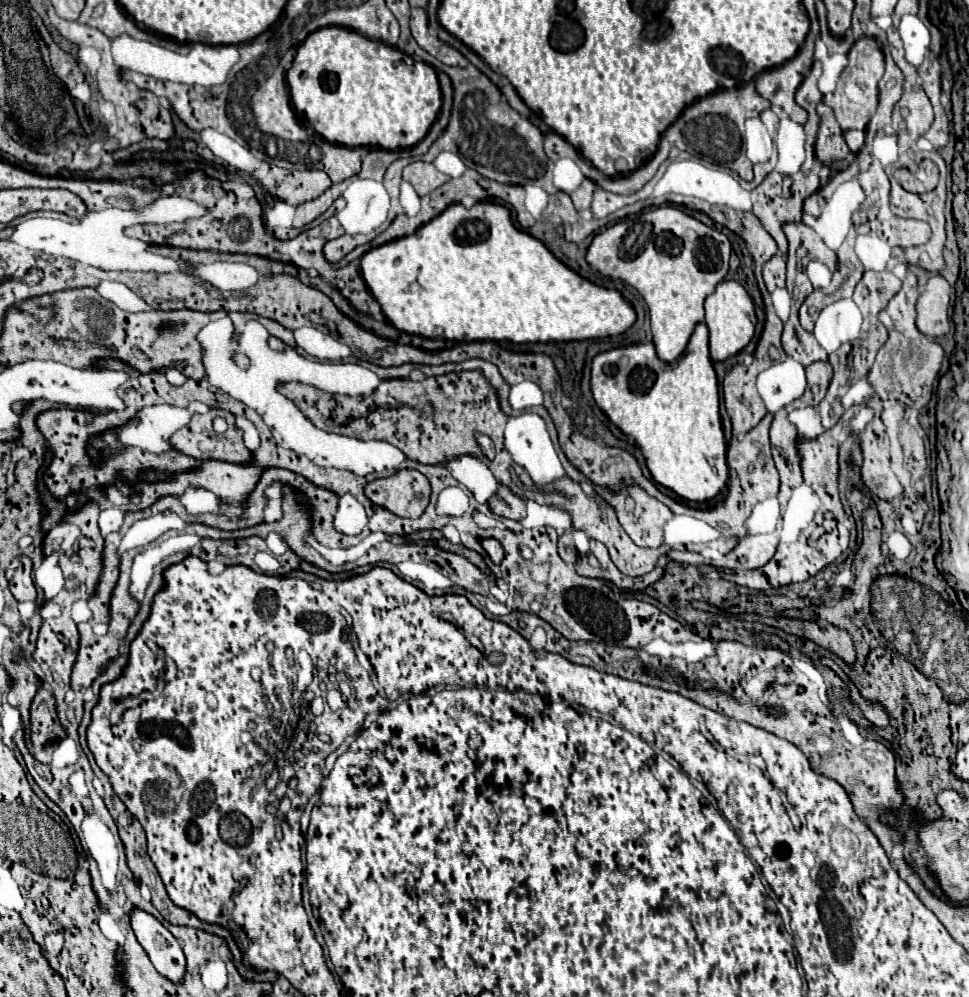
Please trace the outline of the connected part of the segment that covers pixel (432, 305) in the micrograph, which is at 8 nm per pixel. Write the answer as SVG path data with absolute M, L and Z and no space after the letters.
M478 201L470 209L466 209L462 203L454 203L448 209L444 209L438 217L434 217L430 223L422 225L408 237L400 237L396 241L388 241L388 245L380 245L364 253L362 257L362 267L360 273L374 295L374 299L380 303L382 313L386 319L400 331L406 333L416 333L422 337L446 337L452 341L512 341L512 343L548 343L548 341L582 341L582 339L594 339L594 337L612 337L618 333L624 333L634 321L636 321L636 311L634 307L622 297L620 291L616 289L606 289L600 285L594 285L592 281L580 277L576 271L566 267L562 261L558 261L552 251L536 237L530 233L518 229L512 221L510 209L492 203L492 201Z

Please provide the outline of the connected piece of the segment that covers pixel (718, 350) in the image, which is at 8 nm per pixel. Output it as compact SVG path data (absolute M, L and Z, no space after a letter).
M720 281L716 285L716 291L706 297L704 307L706 307L706 325L710 329L712 361L724 361L742 351L750 343L756 327L756 313L750 295L738 281Z

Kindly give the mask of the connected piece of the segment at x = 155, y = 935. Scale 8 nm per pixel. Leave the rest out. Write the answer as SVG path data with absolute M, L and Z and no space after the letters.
M134 907L130 921L136 939L148 953L154 967L168 979L180 981L184 975L184 953L174 935L150 913Z

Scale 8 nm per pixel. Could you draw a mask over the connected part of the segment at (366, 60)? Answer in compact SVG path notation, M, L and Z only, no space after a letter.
M322 27L306 37L298 47L292 67L286 73L294 109L306 117L308 125L326 141L346 147L382 147L408 149L414 147L438 117L442 105L442 91L434 67L424 61L414 61L400 49L374 41L346 27Z

